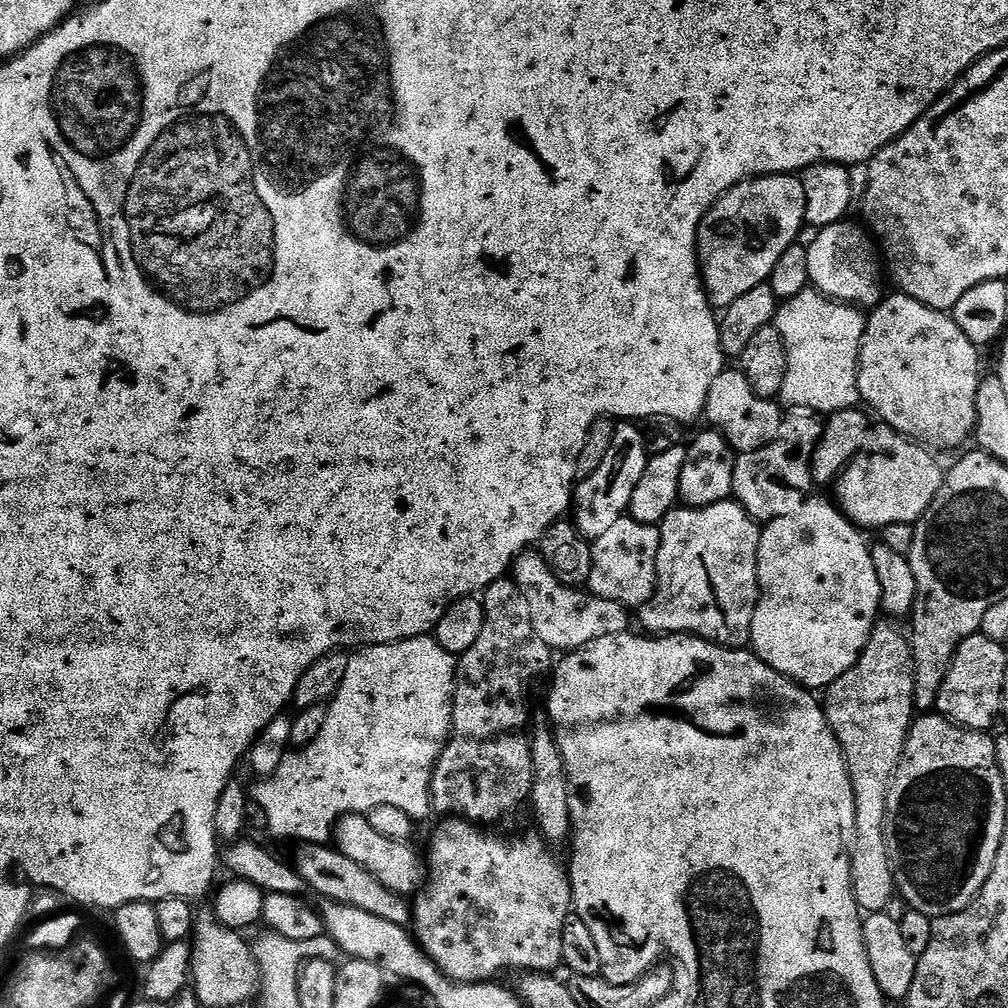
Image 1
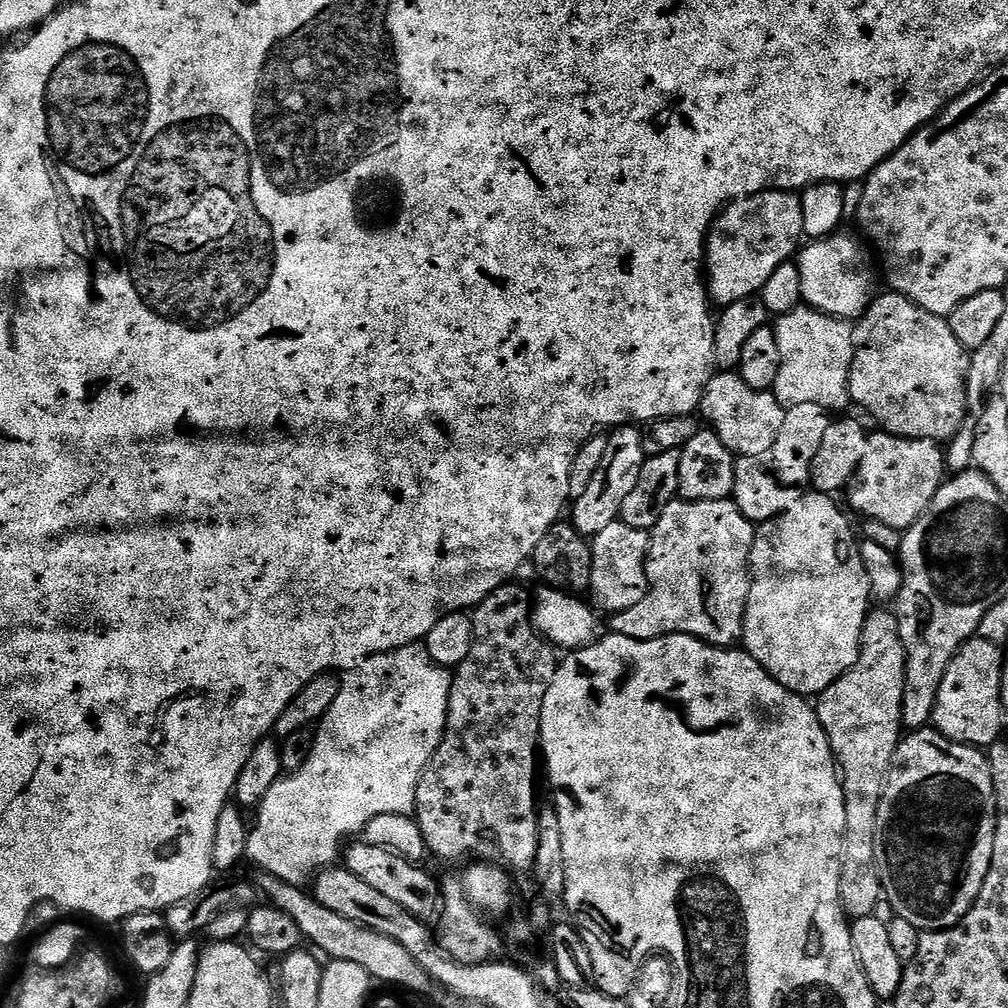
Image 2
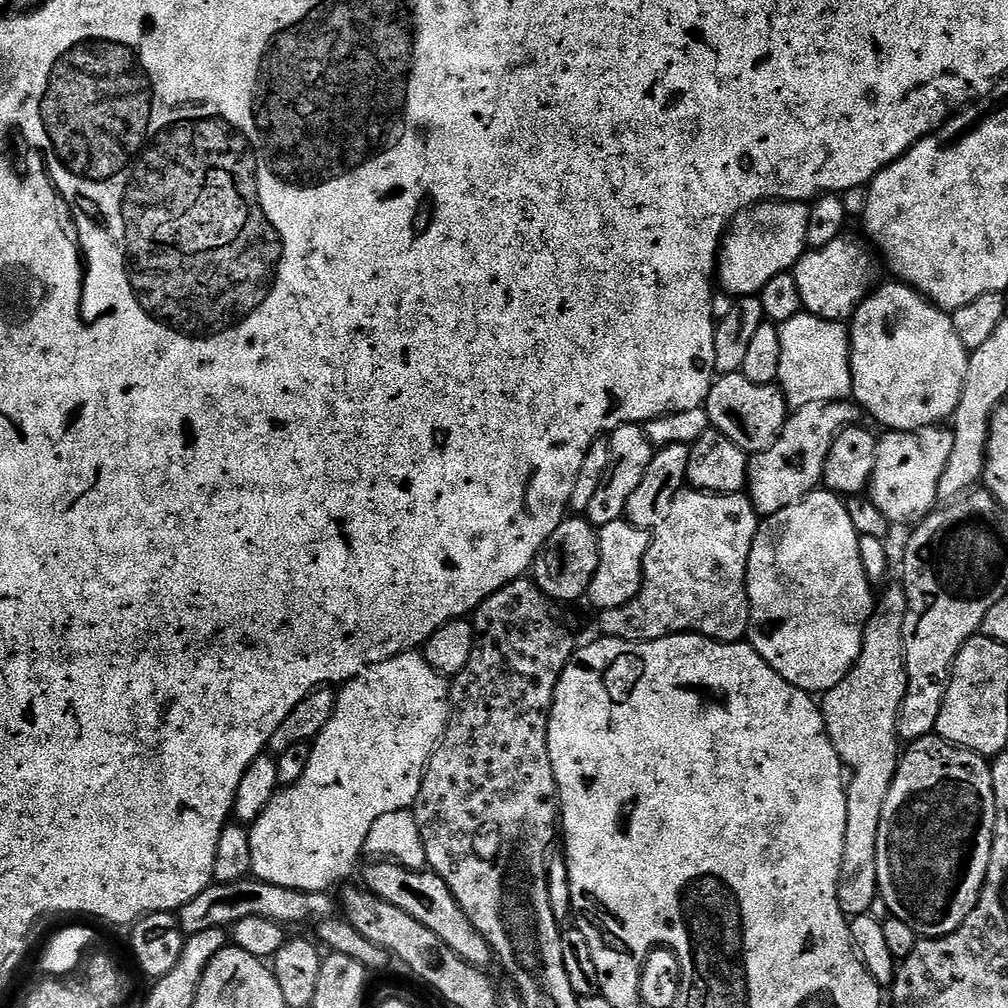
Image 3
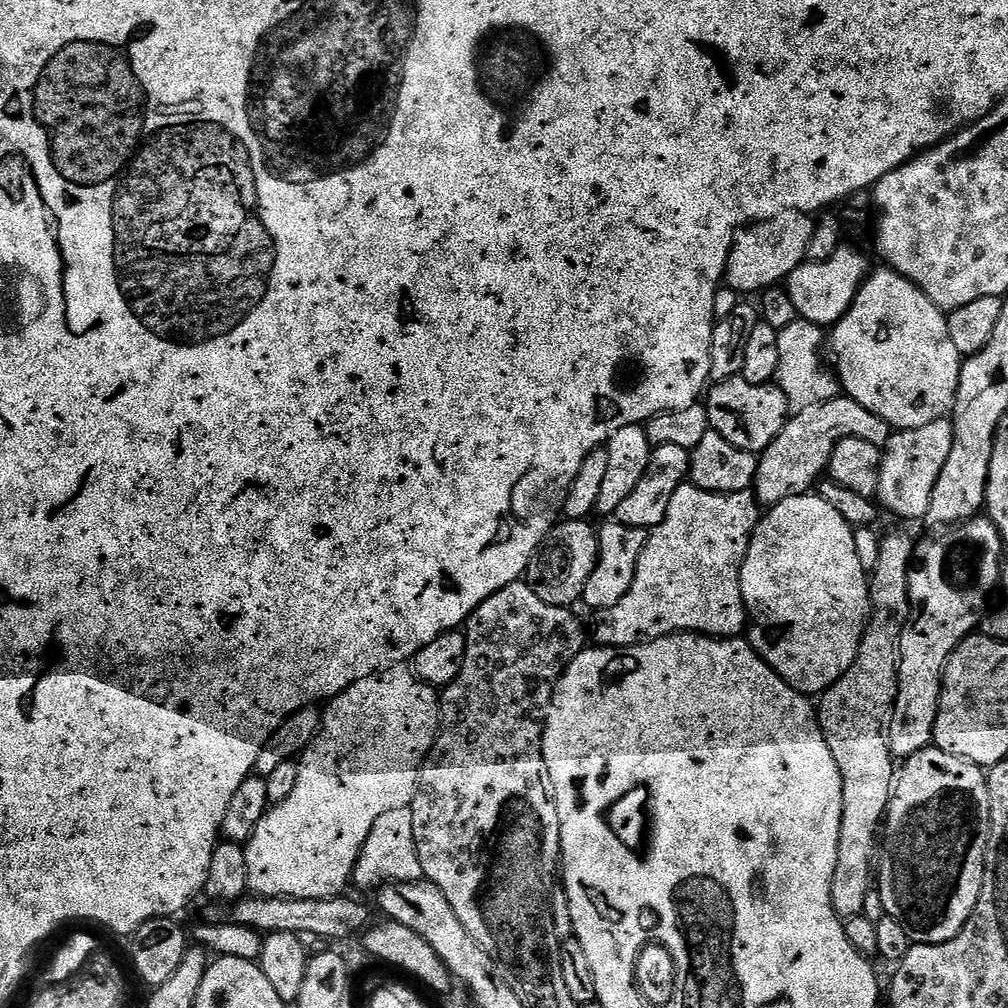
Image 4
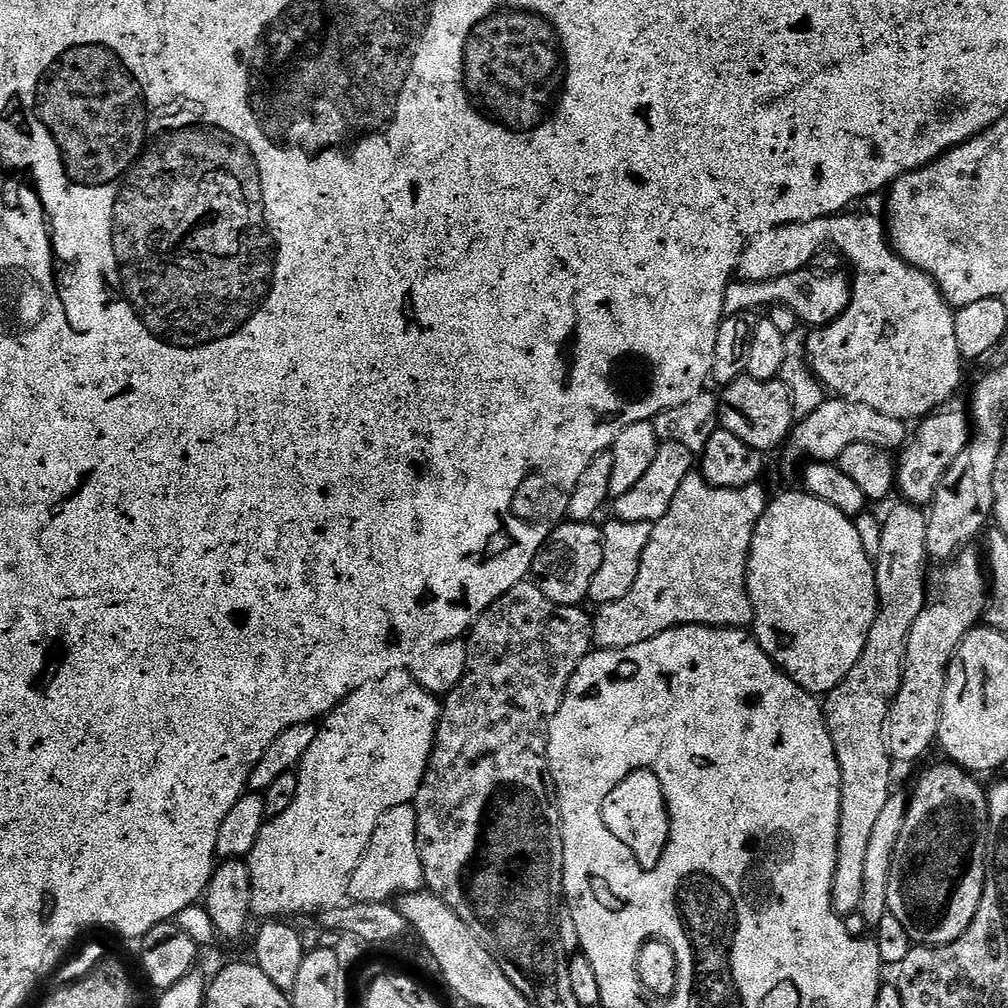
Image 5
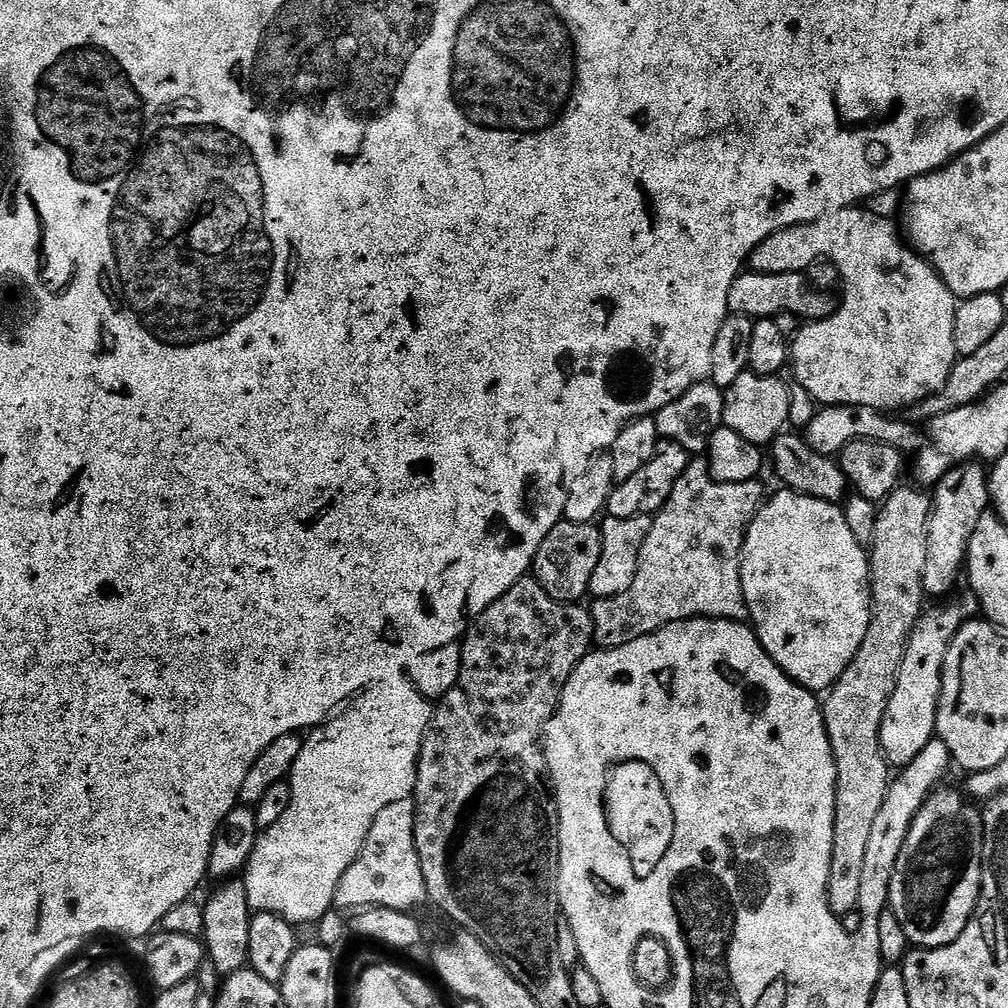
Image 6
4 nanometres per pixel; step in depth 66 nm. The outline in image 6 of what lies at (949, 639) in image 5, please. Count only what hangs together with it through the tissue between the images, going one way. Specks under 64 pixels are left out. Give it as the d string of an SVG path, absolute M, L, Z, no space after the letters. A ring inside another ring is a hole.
M936 608L933 612L925 611L912 628L880 727L880 750L893 769L899 770L914 762L926 742L936 736L936 706L940 701L940 675L946 650L965 619L965 613L956 608Z

